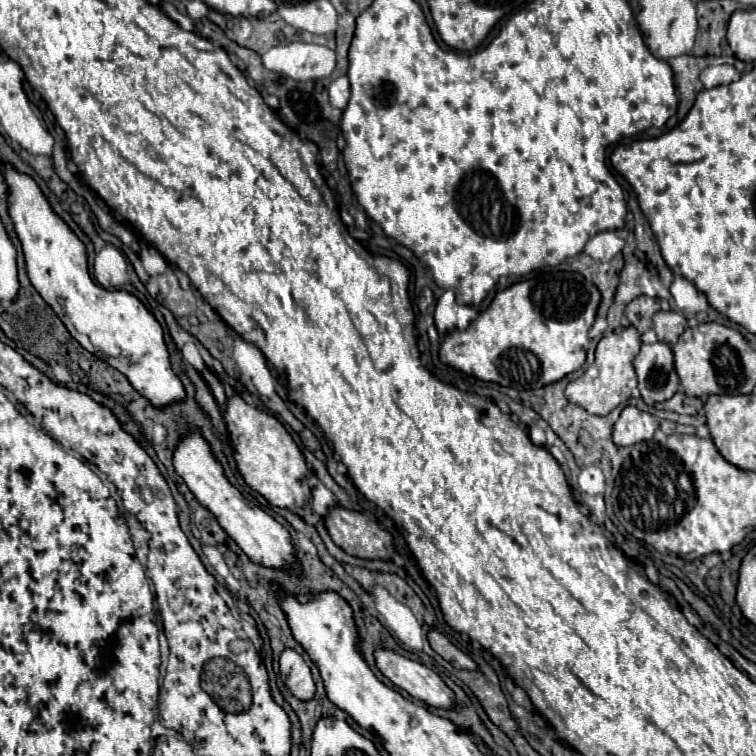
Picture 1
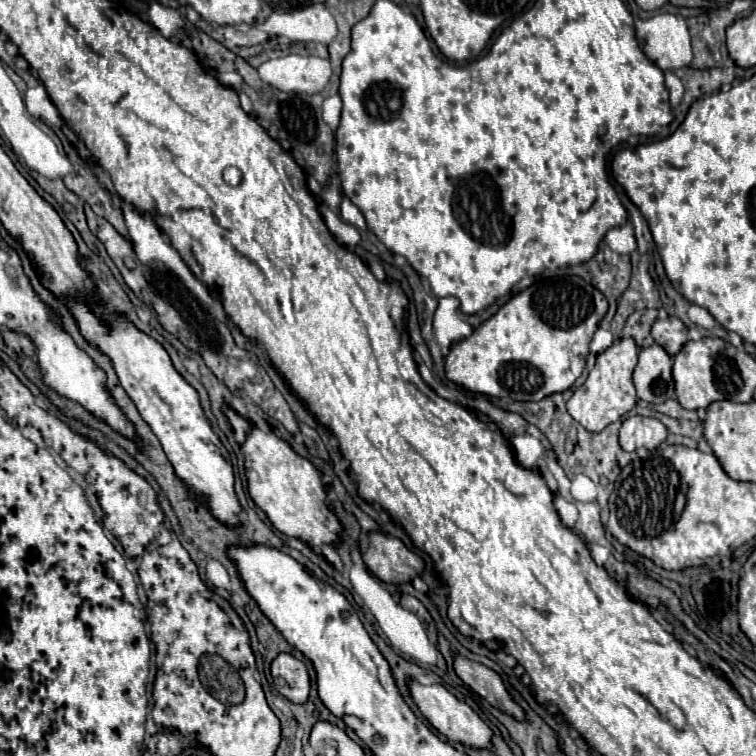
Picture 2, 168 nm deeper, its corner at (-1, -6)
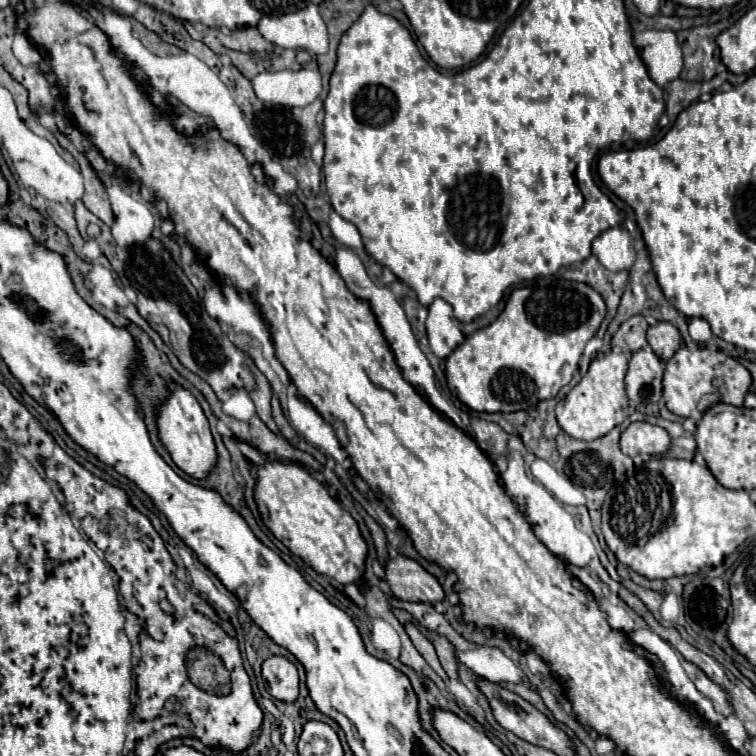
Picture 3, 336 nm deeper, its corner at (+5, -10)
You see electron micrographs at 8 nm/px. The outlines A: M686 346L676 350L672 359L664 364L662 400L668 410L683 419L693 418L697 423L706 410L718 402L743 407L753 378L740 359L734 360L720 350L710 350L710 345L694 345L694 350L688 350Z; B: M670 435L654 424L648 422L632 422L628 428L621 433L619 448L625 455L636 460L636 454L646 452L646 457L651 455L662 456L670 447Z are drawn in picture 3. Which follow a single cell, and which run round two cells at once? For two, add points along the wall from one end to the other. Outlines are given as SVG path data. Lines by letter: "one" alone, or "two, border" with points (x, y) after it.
A: one
B: one

